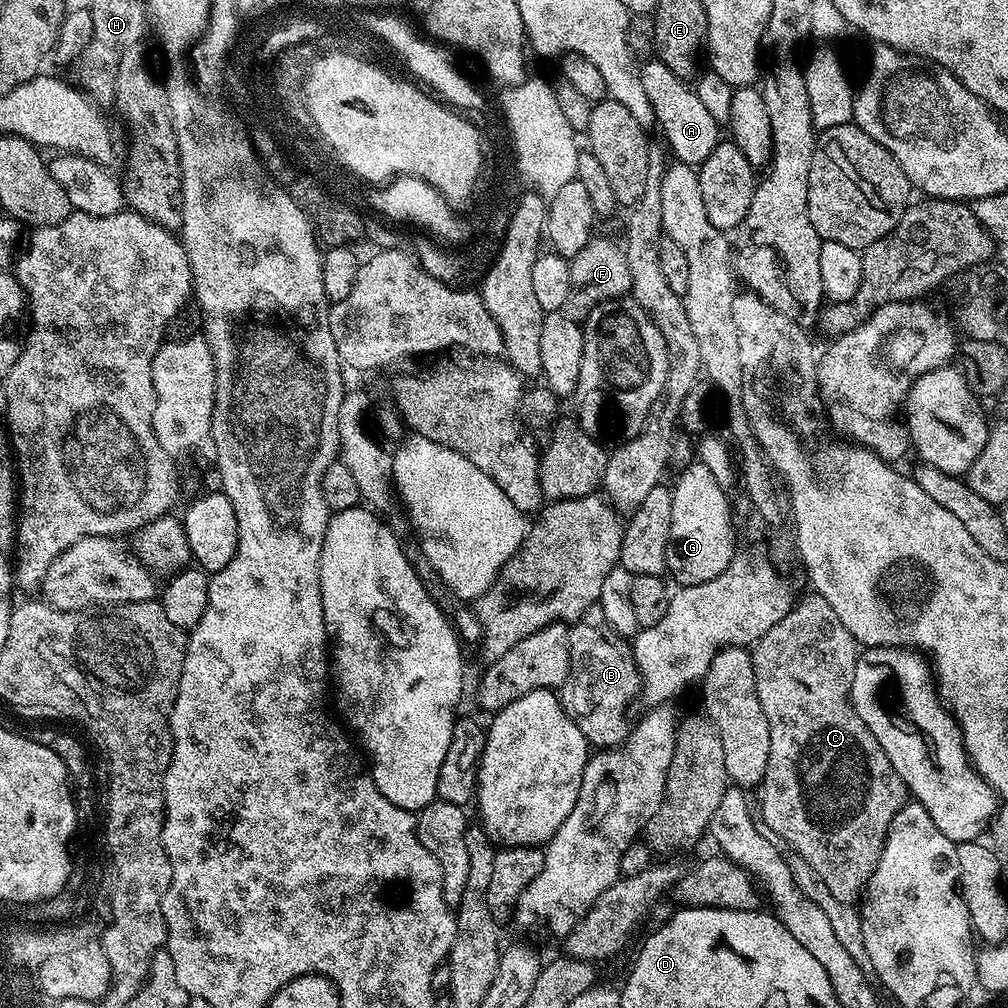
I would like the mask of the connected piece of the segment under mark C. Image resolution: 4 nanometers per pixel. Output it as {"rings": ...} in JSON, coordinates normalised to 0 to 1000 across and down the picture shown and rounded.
{"rings":[[[803,589],[803,591],[796,592],[795,595],[793,592],[787,598],[786,604],[771,619],[764,621],[764,625],[760,625],[760,629],[750,636],[745,644],[745,649],[748,657],[750,691],[756,700],[756,708],[760,708],[760,720],[764,720],[764,756],[760,756],[758,777],[752,783],[752,789],[754,789],[753,813],[767,830],[775,829],[787,841],[785,844],[789,848],[804,855],[804,863],[808,863],[808,867],[812,867],[812,871],[819,877],[823,887],[827,887],[827,891],[832,891],[840,897],[852,894],[861,877],[861,872],[865,870],[871,859],[871,851],[877,845],[877,833],[881,830],[883,815],[887,812],[887,808],[891,808],[893,801],[902,797],[903,787],[901,781],[895,776],[891,764],[887,764],[883,752],[879,752],[879,744],[875,744],[875,740],[871,740],[871,732],[867,732],[867,728],[863,728],[863,720],[859,720],[859,716],[855,716],[855,712],[851,712],[845,699],[845,674],[851,650],[849,634],[845,632],[843,625],[839,625],[839,621],[835,621],[835,613],[831,613],[831,609],[827,609],[827,604],[823,602],[823,597],[819,597],[819,593]]]}

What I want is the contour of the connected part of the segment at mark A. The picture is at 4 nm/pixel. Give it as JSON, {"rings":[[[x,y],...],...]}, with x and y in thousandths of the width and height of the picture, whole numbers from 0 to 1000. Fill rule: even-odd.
{"rings":[[[654,62],[639,63],[635,67],[637,85],[643,96],[649,99],[652,107],[652,122],[657,125],[657,131],[661,137],[660,144],[674,162],[692,165],[704,155],[708,145],[713,143],[715,136],[714,124],[705,116],[697,102],[693,100],[689,88],[687,88],[680,80],[671,77],[660,63]]]}

